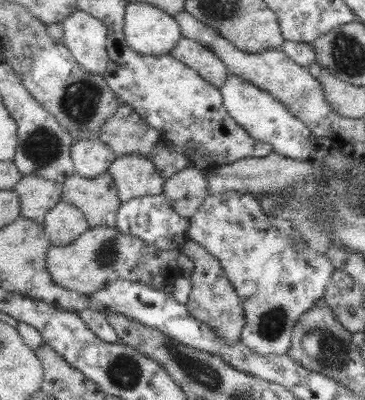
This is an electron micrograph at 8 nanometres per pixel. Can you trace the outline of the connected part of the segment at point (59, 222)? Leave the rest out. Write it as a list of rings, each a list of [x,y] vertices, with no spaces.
[[[62,200],[48,213],[43,226],[54,246],[68,246],[90,229],[84,212]]]

